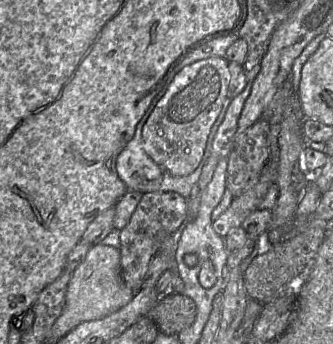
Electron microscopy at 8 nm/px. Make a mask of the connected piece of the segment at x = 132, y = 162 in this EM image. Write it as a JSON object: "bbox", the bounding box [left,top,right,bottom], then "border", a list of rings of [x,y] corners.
{"bbox":[116,87,216,198],"border":[[[163,87],[162,91],[156,96],[151,102],[151,107],[147,109],[144,116],[137,124],[135,134],[133,138],[127,143],[123,151],[118,155],[116,160],[116,170],[117,174],[123,183],[127,187],[127,191],[139,191],[141,193],[146,192],[176,192],[179,193],[184,198],[188,198],[191,194],[192,188],[194,185],[198,184],[200,179],[200,175],[202,174],[203,167],[207,163],[209,156],[212,152],[213,142],[215,140],[216,134],[214,133],[212,141],[207,140],[207,148],[205,149],[204,156],[198,165],[198,167],[187,176],[173,176],[164,169],[162,169],[159,165],[157,165],[145,152],[143,147],[143,128],[147,122],[147,119],[151,112],[154,110],[158,101],[165,94],[165,90],[167,87]]]}

